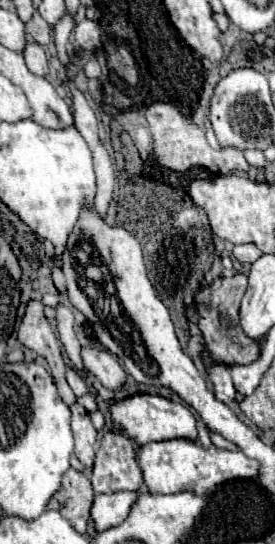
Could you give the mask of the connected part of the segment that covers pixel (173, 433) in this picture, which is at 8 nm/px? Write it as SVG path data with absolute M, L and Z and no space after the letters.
M134 394L124 400L112 400L108 404L112 422L118 426L118 430L132 438L138 446L144 446L148 442L162 442L172 438L188 438L196 440L196 418L194 414L180 402L174 402L170 398L158 396L158 394Z

